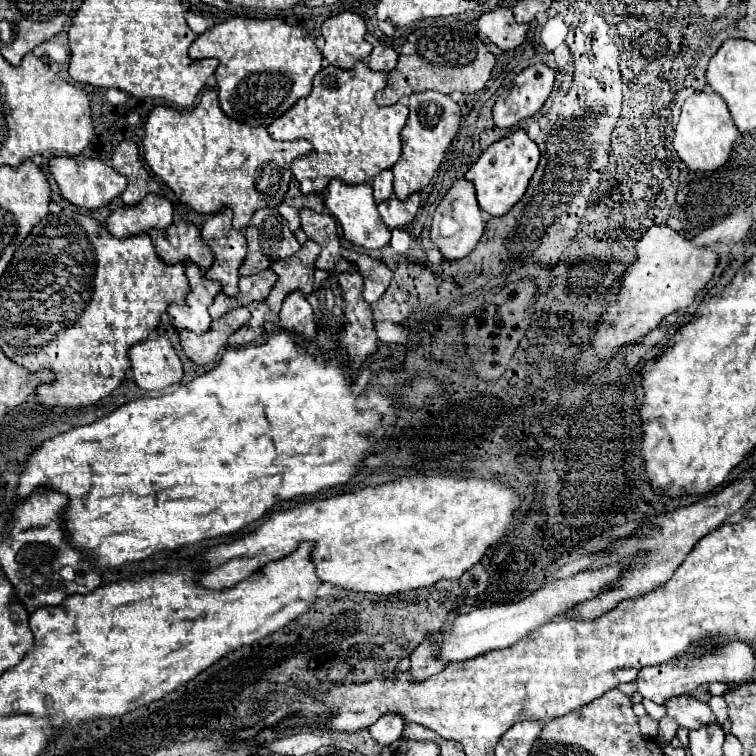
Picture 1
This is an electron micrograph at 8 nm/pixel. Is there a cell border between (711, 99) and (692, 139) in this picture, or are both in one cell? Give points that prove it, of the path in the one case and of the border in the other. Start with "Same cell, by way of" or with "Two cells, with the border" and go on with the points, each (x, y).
Same cell, by way of (697, 119)

